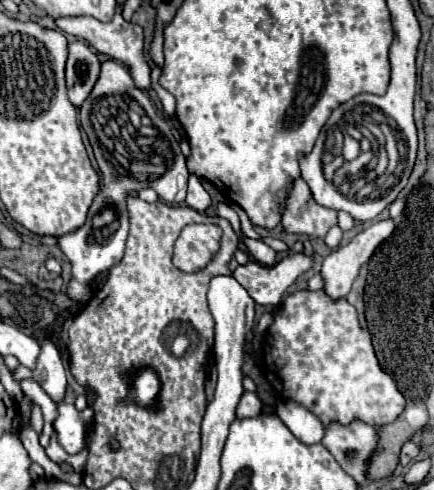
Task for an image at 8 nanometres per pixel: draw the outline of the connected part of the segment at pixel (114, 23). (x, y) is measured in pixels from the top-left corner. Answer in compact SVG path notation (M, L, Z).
M118 4L116 14L110 22L100 22L96 18L82 16L82 18L60 18L60 20L56 20L56 26L66 34L88 40L100 54L106 54L112 60L122 60L122 64L128 68L130 76L134 78L134 84L140 90L146 90L146 92L152 90L152 82L150 82L150 72L152 70L150 70L148 60L144 56L144 30L142 30L142 26L130 24L122 18L122 4Z

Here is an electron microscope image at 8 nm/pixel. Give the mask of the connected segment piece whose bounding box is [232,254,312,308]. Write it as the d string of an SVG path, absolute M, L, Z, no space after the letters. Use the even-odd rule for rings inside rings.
M294 254L292 258L280 260L276 266L266 268L256 260L248 260L246 266L238 266L232 276L246 288L250 298L260 306L282 306L284 292L312 266L312 258Z

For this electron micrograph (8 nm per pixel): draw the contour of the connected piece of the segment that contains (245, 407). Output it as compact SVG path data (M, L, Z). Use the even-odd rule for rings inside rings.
M244 392L238 402L236 416L238 418L252 418L252 416L258 416L260 410L262 410L262 402L258 400L258 396L252 392Z

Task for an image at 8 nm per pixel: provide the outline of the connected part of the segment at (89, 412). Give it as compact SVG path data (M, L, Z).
M60 404L58 406L58 418L54 422L58 432L58 442L68 454L78 454L82 446L86 446L86 434L88 424L94 418L94 410L86 406L82 412L76 410L74 404Z

